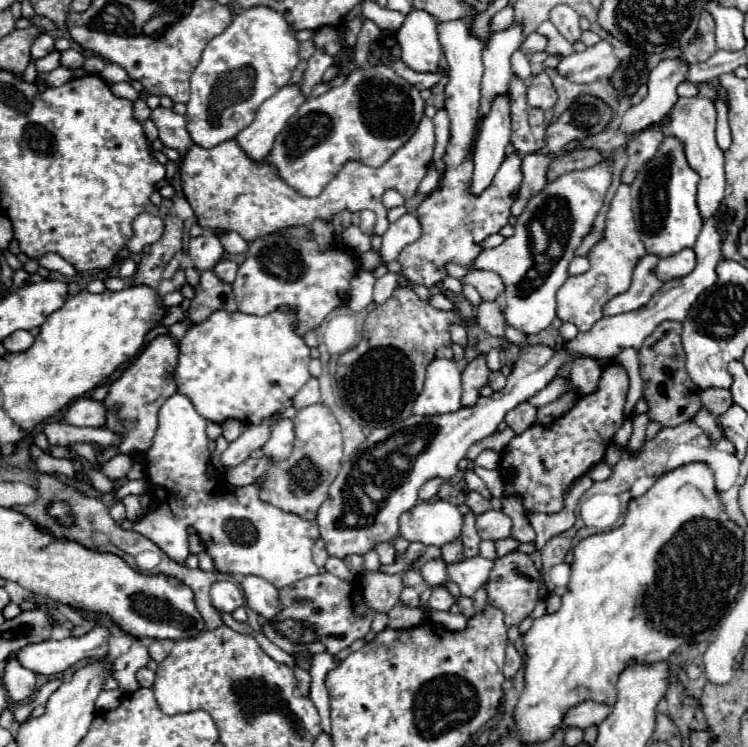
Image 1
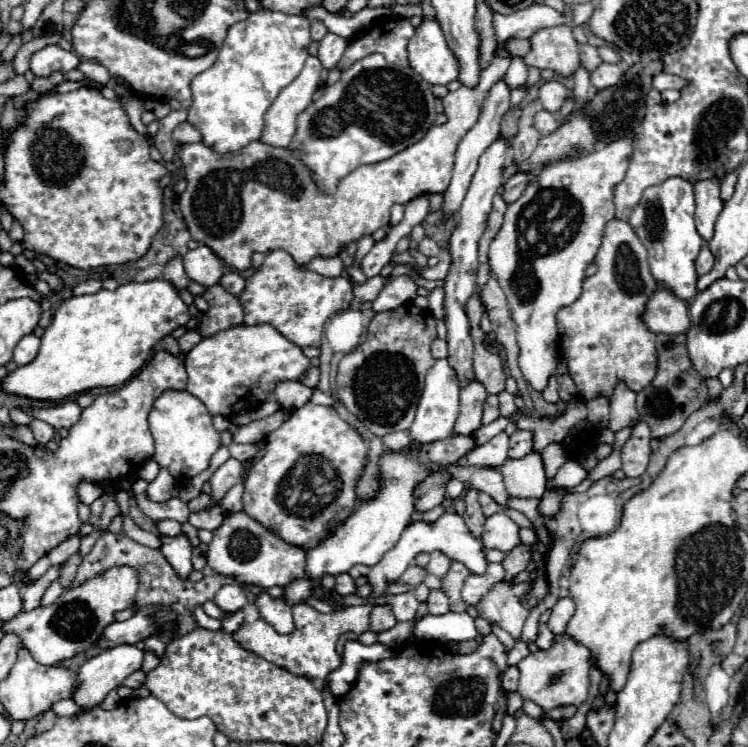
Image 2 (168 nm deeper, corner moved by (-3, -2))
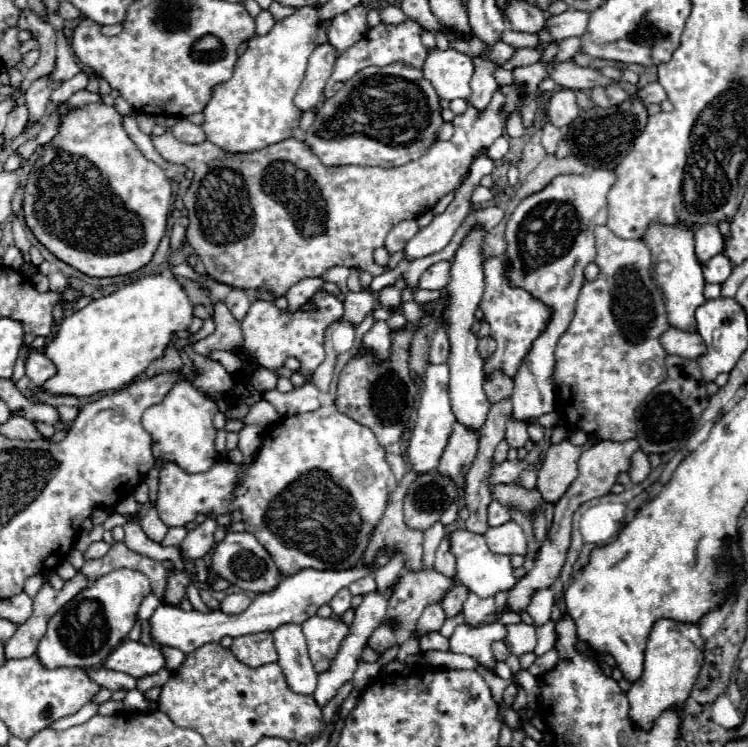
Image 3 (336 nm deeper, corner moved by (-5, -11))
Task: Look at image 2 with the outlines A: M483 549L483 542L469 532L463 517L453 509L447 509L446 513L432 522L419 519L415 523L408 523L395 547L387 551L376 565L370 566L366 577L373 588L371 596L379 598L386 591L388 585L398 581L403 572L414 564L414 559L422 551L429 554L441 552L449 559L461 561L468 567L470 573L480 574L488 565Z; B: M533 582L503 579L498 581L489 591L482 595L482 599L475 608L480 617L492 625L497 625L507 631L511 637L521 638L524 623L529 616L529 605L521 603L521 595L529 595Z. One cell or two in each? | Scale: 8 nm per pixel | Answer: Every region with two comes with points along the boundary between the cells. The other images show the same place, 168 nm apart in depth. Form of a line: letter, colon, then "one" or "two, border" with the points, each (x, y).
A: one
B: one

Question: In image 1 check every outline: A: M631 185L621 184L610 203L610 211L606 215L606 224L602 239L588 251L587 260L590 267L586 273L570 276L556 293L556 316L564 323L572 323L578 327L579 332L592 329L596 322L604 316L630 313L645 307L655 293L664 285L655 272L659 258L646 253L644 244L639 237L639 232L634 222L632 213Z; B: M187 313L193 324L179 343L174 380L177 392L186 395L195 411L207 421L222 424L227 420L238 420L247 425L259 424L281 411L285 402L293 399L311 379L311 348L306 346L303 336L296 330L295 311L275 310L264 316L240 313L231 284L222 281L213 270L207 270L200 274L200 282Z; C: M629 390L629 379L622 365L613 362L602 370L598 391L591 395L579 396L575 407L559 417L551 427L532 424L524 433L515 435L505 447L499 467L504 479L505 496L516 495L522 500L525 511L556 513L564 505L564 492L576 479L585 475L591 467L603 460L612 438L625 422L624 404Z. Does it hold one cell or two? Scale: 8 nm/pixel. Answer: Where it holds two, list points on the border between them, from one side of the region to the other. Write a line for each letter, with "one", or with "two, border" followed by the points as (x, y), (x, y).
A: two, border (647, 254), (634, 266), (630, 286), (603, 307), (602, 312), (605, 315)
B: two, border (237, 311), (230, 312), (225, 309), (218, 309), (205, 320), (193, 324)
C: one

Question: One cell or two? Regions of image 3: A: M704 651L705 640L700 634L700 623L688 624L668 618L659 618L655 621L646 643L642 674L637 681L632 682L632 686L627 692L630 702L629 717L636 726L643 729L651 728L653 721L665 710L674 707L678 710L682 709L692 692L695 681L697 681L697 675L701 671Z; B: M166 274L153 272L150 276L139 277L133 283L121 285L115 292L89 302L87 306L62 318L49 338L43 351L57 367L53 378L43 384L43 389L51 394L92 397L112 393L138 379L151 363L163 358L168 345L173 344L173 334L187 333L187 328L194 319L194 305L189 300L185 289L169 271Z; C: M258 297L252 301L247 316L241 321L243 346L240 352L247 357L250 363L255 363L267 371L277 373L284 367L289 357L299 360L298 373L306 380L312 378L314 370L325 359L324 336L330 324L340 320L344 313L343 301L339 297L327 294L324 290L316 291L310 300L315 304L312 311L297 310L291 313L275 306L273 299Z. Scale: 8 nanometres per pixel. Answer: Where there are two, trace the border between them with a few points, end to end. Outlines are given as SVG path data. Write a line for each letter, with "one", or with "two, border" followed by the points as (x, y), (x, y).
A: one
B: one
C: one

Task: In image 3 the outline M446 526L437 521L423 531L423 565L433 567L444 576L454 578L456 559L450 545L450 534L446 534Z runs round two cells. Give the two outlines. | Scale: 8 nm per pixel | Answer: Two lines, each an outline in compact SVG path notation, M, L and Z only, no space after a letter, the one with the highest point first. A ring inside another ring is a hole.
M437 521L432 524L431 527L423 531L424 541L423 541L423 565L426 568L431 568L434 565L435 552L437 547L444 536L446 536L446 526L443 526L441 522Z
M446 534L439 543L435 552L434 565L432 566L437 572L444 576L454 578L456 573L456 559L450 545L450 534Z

